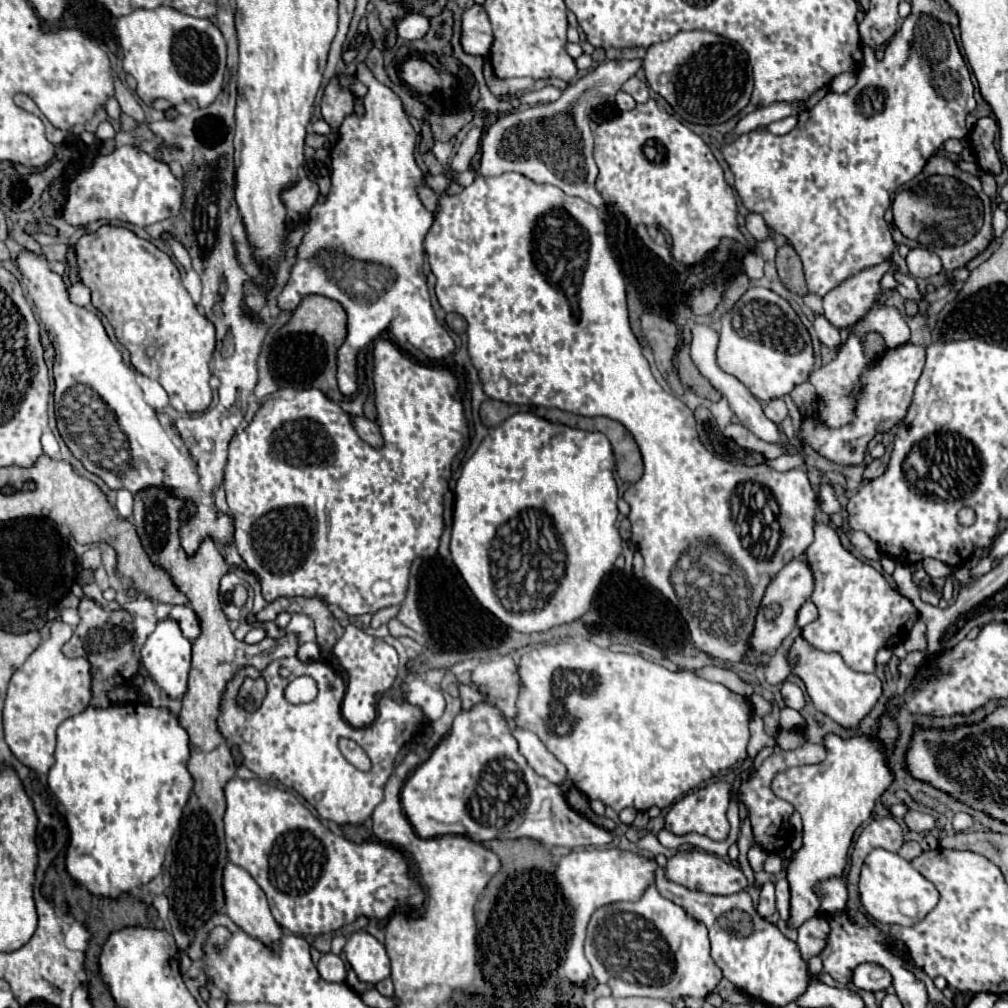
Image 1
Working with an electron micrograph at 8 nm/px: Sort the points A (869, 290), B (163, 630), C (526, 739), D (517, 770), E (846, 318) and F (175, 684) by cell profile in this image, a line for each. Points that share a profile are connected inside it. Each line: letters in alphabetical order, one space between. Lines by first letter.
A E
B F
C
D

